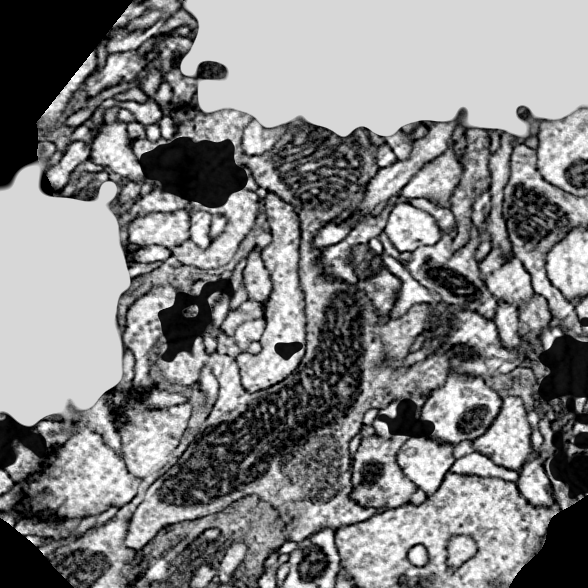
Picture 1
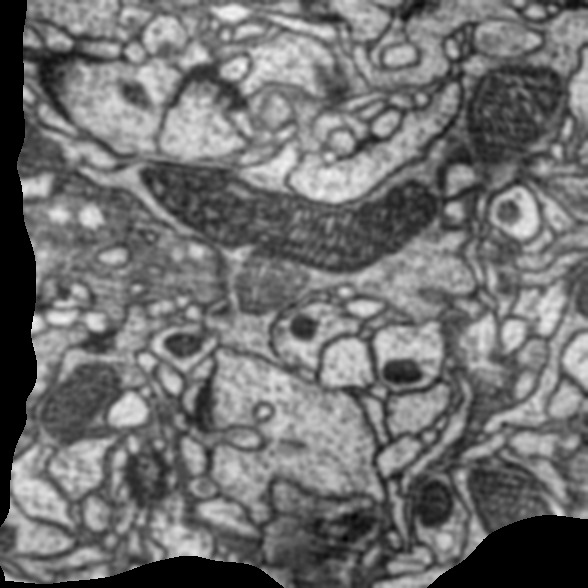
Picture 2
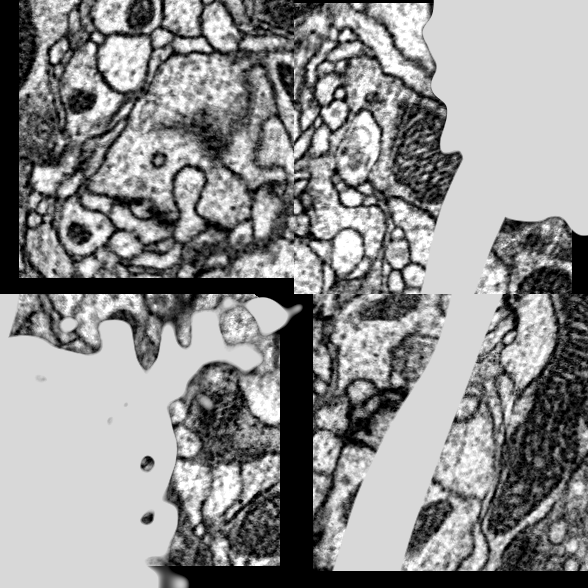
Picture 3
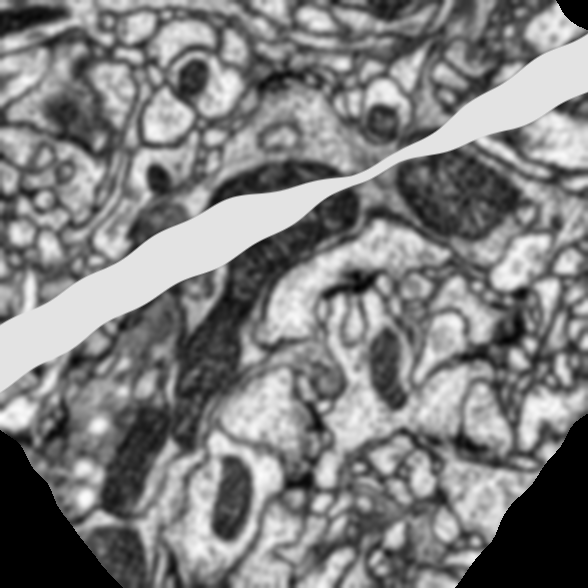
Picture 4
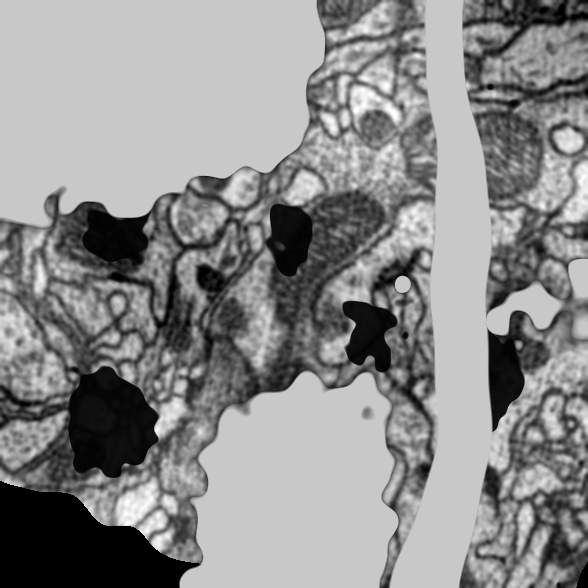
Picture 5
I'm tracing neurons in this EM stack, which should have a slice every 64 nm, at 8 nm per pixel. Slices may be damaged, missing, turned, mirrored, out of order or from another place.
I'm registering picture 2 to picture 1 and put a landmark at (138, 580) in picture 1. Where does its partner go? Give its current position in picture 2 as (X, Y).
(70, 209)

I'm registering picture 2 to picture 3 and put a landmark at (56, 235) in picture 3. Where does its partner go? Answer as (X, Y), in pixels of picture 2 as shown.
(168, 328)

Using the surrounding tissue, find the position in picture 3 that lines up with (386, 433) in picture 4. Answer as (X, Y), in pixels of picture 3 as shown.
(335, 337)

